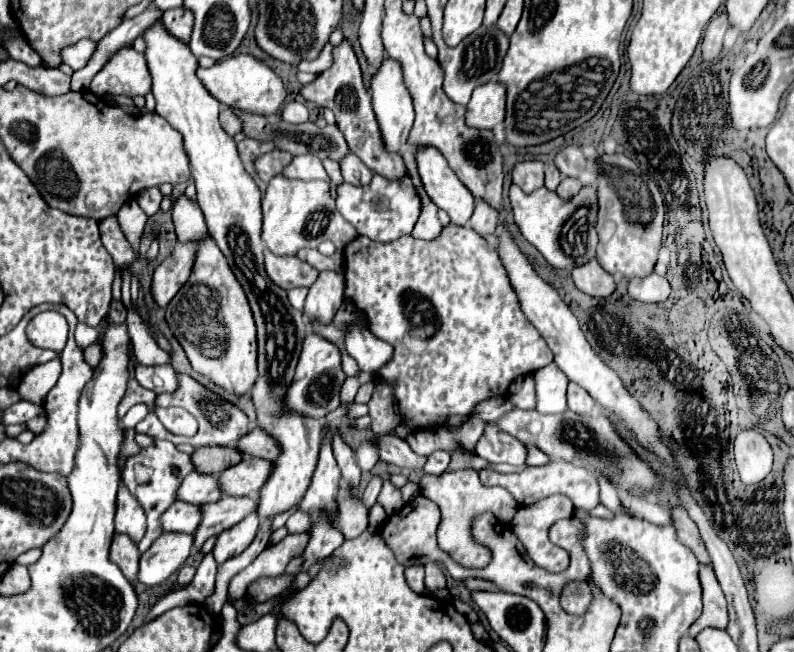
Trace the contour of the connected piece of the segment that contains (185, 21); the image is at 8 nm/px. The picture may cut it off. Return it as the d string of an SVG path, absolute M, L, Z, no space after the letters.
M172 8L172 10L164 12L162 26L166 28L166 32L170 36L188 44L190 34L192 34L192 26L194 26L194 16L186 8Z

